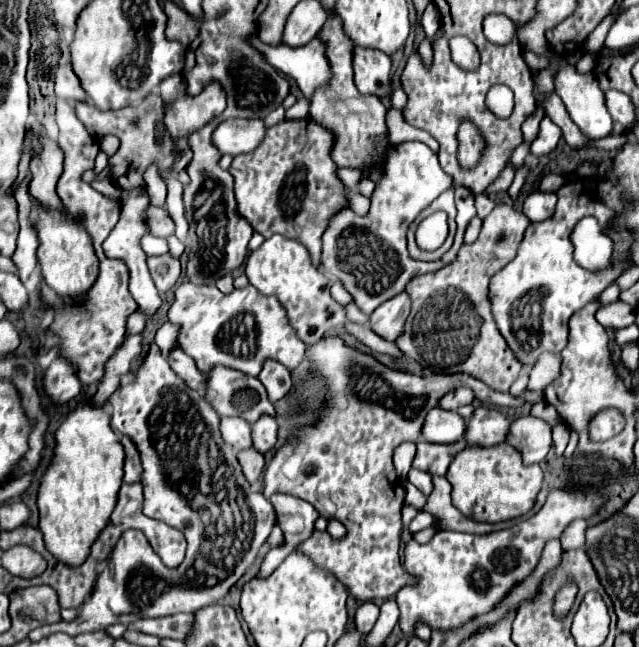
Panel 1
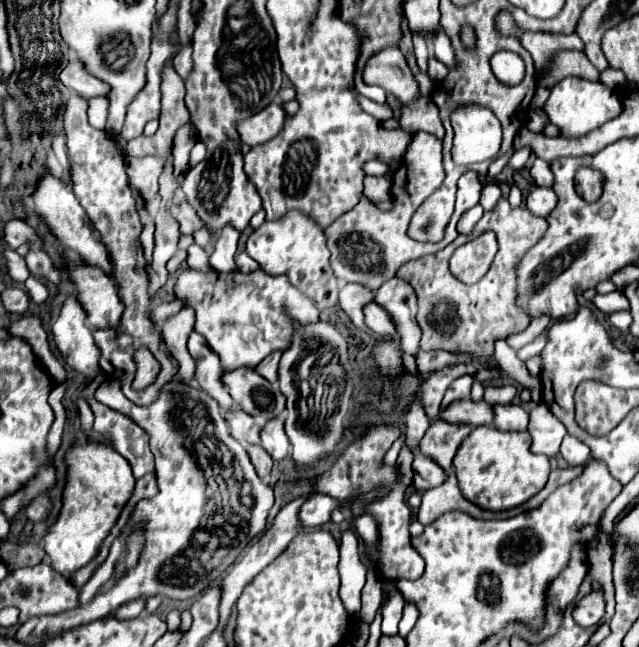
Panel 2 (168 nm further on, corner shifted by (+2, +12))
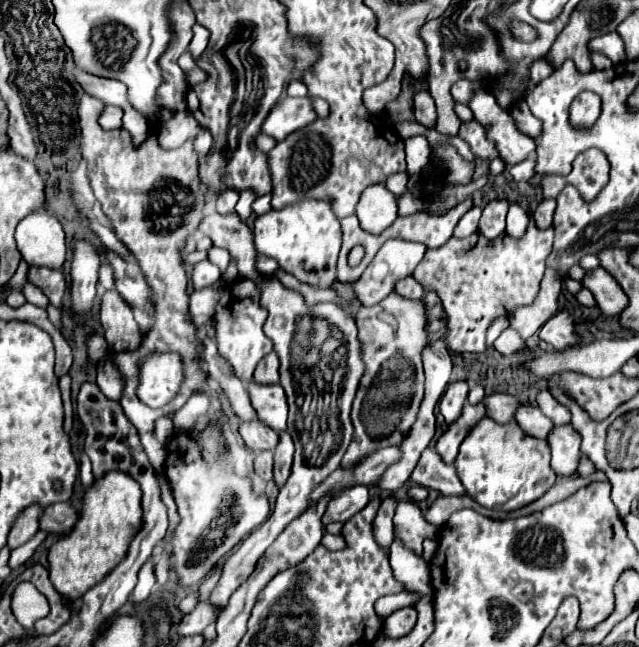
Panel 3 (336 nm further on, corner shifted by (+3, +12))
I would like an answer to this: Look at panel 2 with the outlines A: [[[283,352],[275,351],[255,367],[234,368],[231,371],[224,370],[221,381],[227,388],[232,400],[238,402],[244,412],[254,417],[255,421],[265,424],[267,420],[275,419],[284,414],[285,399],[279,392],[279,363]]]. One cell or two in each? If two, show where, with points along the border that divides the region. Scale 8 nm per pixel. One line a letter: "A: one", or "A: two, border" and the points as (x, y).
A: two, border (255, 367), (266, 379), (277, 384)

